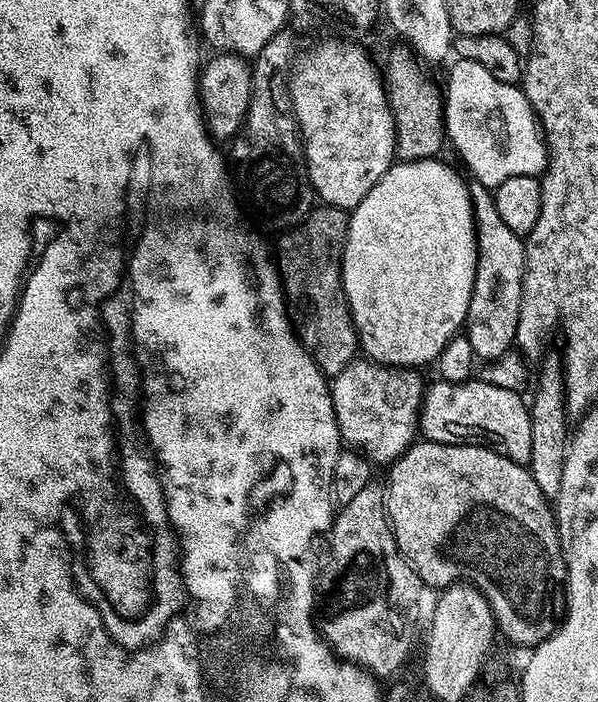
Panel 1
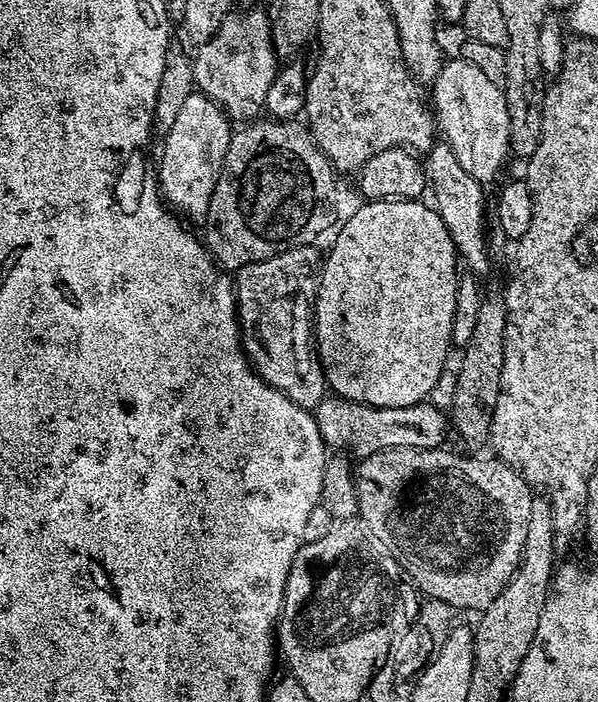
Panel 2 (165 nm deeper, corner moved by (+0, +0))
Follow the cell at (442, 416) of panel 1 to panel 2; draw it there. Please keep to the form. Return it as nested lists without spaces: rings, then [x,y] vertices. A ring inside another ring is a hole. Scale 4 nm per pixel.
[[[328,394],[322,402],[318,402],[314,415],[325,445],[332,450],[347,450],[353,457],[356,455],[356,458],[387,448],[438,448],[445,443],[444,435],[450,432],[449,417],[431,402],[401,408],[375,408]]]

